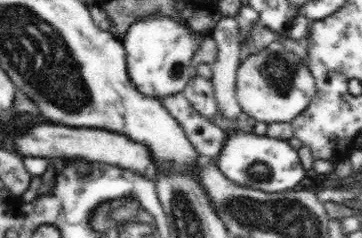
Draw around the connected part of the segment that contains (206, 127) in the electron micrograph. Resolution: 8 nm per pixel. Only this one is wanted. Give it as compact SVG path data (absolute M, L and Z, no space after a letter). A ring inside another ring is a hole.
M183 93L162 97L159 102L180 123L196 152L216 160L227 139L225 132L212 120L200 115Z

